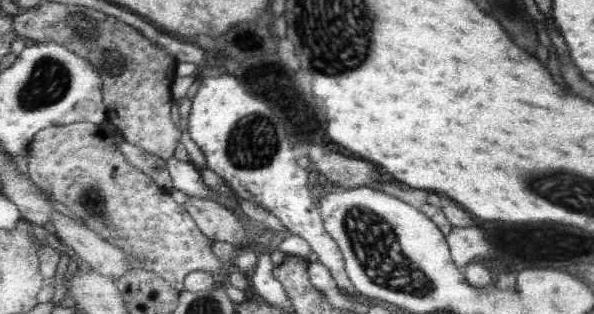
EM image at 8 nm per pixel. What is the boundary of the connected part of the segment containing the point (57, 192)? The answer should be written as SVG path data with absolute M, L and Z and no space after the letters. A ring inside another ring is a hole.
M77 122L42 129L33 138L26 161L27 174L33 183L62 203L86 226L103 237L103 240L137 258L135 260L137 266L157 273L179 292L185 290L185 279L192 272L205 271L217 276L217 272L225 269L221 266L223 263L217 259L216 253L213 252L215 242L201 232L187 209L177 203L169 193L165 193L161 187L157 187L152 178L133 167L115 146L113 135L101 129L101 125Z

